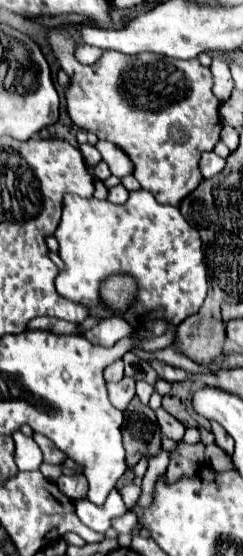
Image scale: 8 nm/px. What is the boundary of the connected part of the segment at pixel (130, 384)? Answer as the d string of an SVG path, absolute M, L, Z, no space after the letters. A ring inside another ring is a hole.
M124 376L118 384L108 384L110 402L112 402L116 408L124 410L126 404L134 398L134 384L136 384L134 378L128 378L128 376Z

